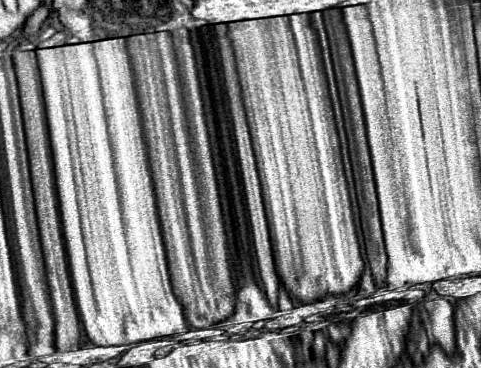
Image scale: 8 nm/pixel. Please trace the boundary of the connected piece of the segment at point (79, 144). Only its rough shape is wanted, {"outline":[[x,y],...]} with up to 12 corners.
{"outline":[[126,38],[36,49],[88,339],[188,331]]}

